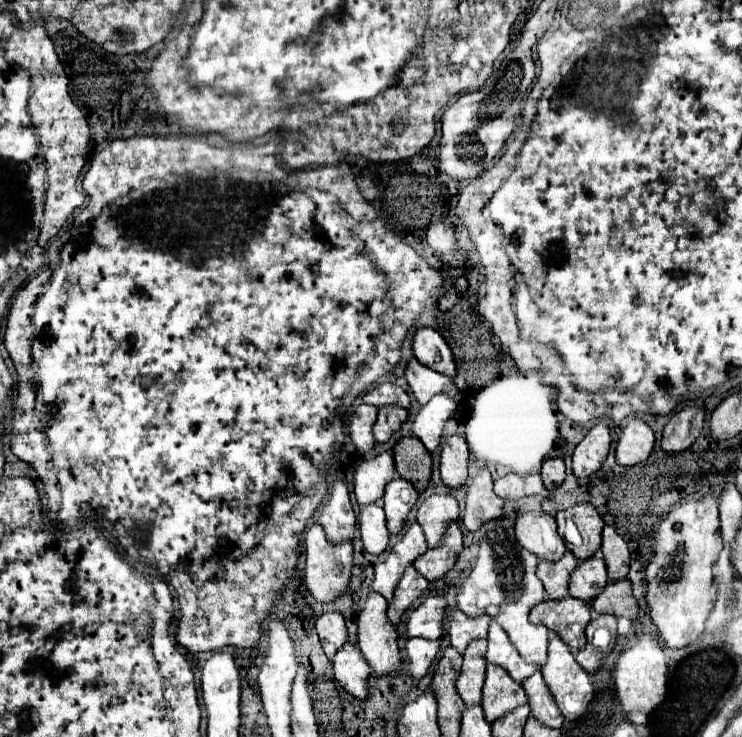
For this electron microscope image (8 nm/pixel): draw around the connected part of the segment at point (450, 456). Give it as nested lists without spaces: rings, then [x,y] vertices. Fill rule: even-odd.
[[[462,435],[446,437],[442,445],[442,459],[440,459],[440,475],[446,487],[458,489],[468,479],[468,445]]]

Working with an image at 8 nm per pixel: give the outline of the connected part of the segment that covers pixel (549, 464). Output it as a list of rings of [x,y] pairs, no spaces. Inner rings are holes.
[[[548,459],[542,465],[542,481],[546,489],[554,489],[564,481],[564,461],[562,459]]]

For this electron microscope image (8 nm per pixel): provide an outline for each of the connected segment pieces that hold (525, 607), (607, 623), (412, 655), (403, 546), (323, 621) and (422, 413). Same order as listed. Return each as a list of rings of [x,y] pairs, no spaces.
[[[512,517],[484,525],[486,535],[480,541],[480,557],[458,593],[458,607],[468,617],[494,617],[500,623],[500,627],[508,633],[510,641],[524,657],[524,661],[530,661],[540,669],[540,665],[544,665],[546,661],[548,629],[528,623],[528,613],[532,607],[546,599],[546,593],[542,581],[536,577],[538,557],[516,543],[516,537],[512,535],[512,525]]]
[[[598,615],[596,619],[592,619],[590,625],[586,627],[586,635],[588,635],[588,639],[590,639],[590,635],[594,633],[596,627],[608,627],[610,633],[612,633],[612,639],[616,641],[616,637],[618,637],[618,633],[616,633],[616,617],[612,617],[612,615]]]
[[[412,637],[406,645],[406,651],[408,651],[408,669],[410,669],[410,675],[414,679],[422,679],[432,661],[436,659],[436,653],[440,649],[440,639],[438,641],[424,641],[422,637],[416,639]]]
[[[412,523],[406,529],[402,541],[396,543],[388,551],[388,557],[384,559],[384,563],[378,563],[374,567],[376,579],[372,583],[372,591],[380,593],[390,603],[392,593],[396,589],[396,581],[400,581],[400,577],[404,575],[404,569],[408,565],[412,565],[412,561],[416,561],[416,557],[420,557],[420,553],[424,553],[424,549],[428,549],[428,547],[426,547],[422,527],[418,523]]]
[[[328,611],[318,617],[316,631],[318,631],[318,637],[320,637],[326,657],[332,661],[334,653],[338,653],[338,649],[342,649],[342,645],[346,645],[346,641],[348,641],[344,617],[336,611]]]
[[[436,395],[424,407],[420,407],[412,423],[412,435],[432,453],[442,441],[446,421],[454,415],[458,415],[458,403],[448,395]]]

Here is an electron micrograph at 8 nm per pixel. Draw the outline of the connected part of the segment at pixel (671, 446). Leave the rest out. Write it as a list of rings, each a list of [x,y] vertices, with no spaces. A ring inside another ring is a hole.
[[[686,407],[678,411],[664,427],[662,449],[666,453],[686,451],[700,435],[704,427],[704,411],[698,407]]]

